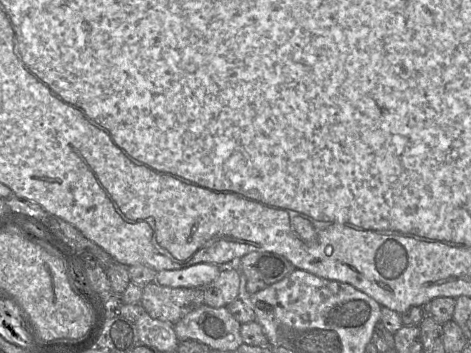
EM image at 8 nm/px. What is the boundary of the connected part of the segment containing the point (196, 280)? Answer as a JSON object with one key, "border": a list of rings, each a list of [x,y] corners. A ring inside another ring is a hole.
{"border":[[[197,263],[180,269],[157,271],[155,281],[168,287],[204,288],[219,273],[218,265]]]}

